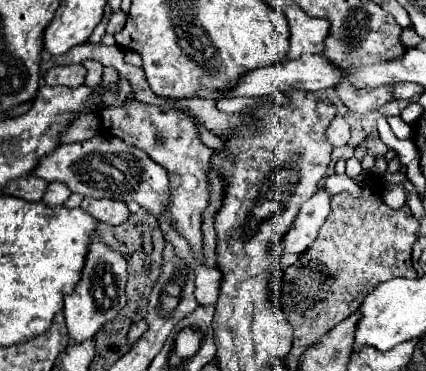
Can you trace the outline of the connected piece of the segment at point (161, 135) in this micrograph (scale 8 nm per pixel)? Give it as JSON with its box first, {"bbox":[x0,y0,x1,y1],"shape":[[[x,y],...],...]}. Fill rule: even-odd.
{"bbox":[100,102,212,260],"shape":[[[126,102],[124,106],[110,106],[100,112],[102,126],[120,140],[144,150],[154,162],[164,166],[170,174],[172,200],[168,216],[172,216],[178,232],[190,242],[194,256],[202,260],[202,232],[200,212],[208,206],[208,160],[212,150],[206,148],[196,132],[194,122],[178,110],[160,108],[144,102]]]}

